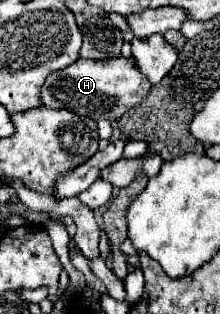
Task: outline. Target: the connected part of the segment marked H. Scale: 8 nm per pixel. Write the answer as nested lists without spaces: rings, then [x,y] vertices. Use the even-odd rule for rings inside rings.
[[[120,55],[104,61],[78,59],[70,67],[52,71],[52,75],[48,75],[42,87],[42,103],[50,109],[68,109],[94,121],[108,119],[114,123],[120,119],[120,115],[124,115],[124,111],[140,103],[140,99],[144,99],[150,89],[152,83],[146,75],[142,75],[140,67],[136,67],[136,59],[132,57]]]

